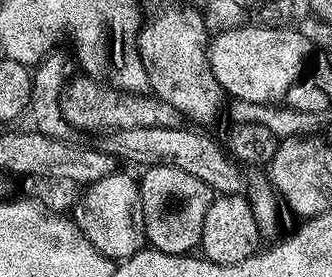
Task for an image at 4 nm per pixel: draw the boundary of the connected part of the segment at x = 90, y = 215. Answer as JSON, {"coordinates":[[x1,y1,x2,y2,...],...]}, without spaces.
{"coordinates":[[114,173,84,188,81,212,75,215,77,228,85,234,87,241,114,261,130,259,146,246,145,222,141,216,141,188,138,180,129,175]]}

